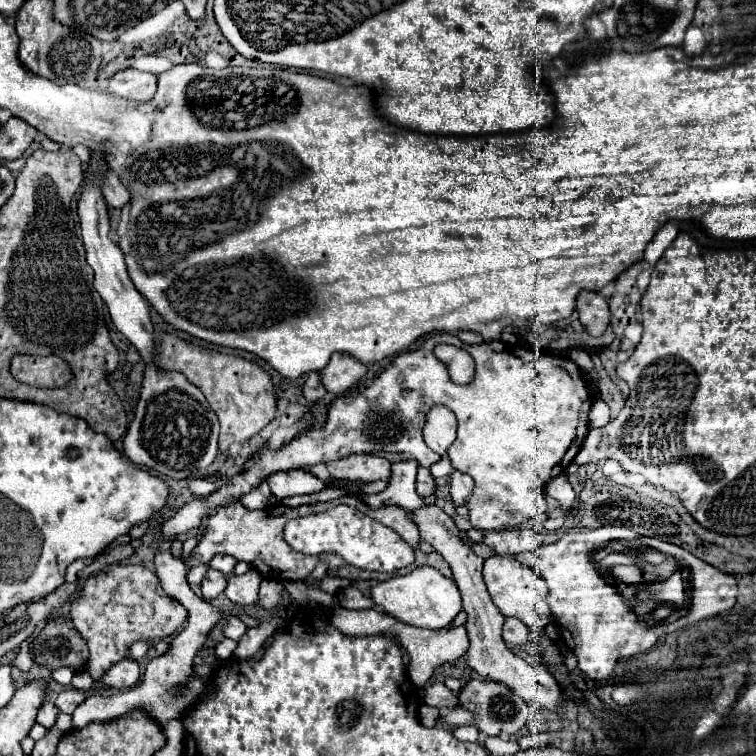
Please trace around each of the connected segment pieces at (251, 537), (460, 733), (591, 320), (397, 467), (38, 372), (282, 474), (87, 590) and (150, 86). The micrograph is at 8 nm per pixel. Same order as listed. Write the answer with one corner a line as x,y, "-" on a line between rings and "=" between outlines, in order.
227,501
223,507
211,511
207,515
205,533
203,533
199,545
185,557
185,565
187,567
205,565
205,563
211,561
213,555
223,553
223,555
233,555
237,561
249,563
265,579
305,581
309,577
309,573
315,569
317,561
325,559
329,563
329,573
339,575
339,577
361,579
361,573
359,573
361,569
351,569
351,567
343,565
343,561
339,563
339,559
335,559
331,563
331,557
307,557
307,555
301,555
301,553
293,553
293,549
285,541
281,541
281,531
287,525
287,521
301,517
301,515
305,517
305,515
311,515
311,513
321,513
321,511
327,511
329,507
333,507
331,501
315,503
315,505
301,505
301,507
295,507
295,509
279,503
279,505
269,505
267,509
261,509
261,511
249,511
237,501
=
465,725
465,727
456,727
451,730
455,738
459,741
473,741
473,743
477,743
477,741
481,741
481,737
479,737
479,731
473,727
473,725
=
583,291
577,297
579,321
591,337
601,337
609,325
607,301
593,291
=
415,459
395,461
391,465
391,481
389,487
377,495
361,495
361,501
369,507
385,507
399,505
403,509
419,509
423,507
423,499
415,491
415,475
419,463
=
15,355
11,361
11,373
21,383
31,383
47,389
63,387
71,379
69,365
57,355
=
305,469
275,471
265,479
265,483
269,485
269,491
275,499
285,499
293,495
309,495
309,493
325,489
325,483
=
109,565
101,569
83,583
83,591
71,603
73,625
91,651
87,671
93,679
101,679
113,663
129,659
129,647
135,641
161,641
171,637
183,625
185,617
187,611
183,605
167,597
157,575
143,565
=
123,69
113,75
109,89
111,93
117,93
121,97
133,95
133,99
151,99
157,87
157,75
137,71
137,69

